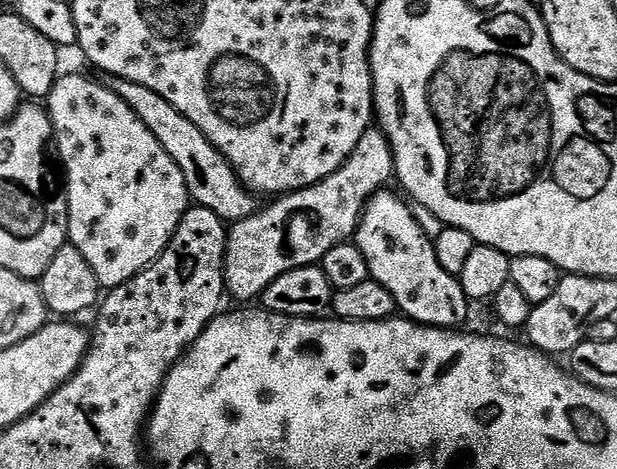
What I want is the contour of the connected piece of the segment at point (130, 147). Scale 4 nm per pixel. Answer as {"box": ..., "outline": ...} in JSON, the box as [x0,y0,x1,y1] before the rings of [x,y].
{"box":[46,75,190,290],"outline":[[[61,75],[46,97],[46,107],[48,116],[52,120],[54,148],[58,153],[59,163],[62,165],[63,179],[66,181],[69,241],[82,253],[82,258],[86,258],[86,263],[90,265],[90,270],[94,270],[94,278],[98,278],[101,289],[111,290],[122,286],[126,282],[130,282],[130,278],[134,278],[138,273],[146,271],[164,253],[166,246],[172,240],[172,235],[178,230],[182,218],[190,207],[186,178],[182,178],[182,170],[178,170],[174,158],[170,158],[170,154],[166,154],[166,150],[162,150],[162,142],[158,142],[158,138],[154,138],[154,134],[150,134],[150,130],[146,130],[146,122],[142,122],[142,118],[138,118],[138,114],[134,114],[134,110],[130,110],[130,106],[126,106],[126,102],[122,102],[122,98],[118,98],[118,94],[114,94],[108,88],[107,83],[100,81],[99,84],[98,81],[91,80],[88,76]]]}

